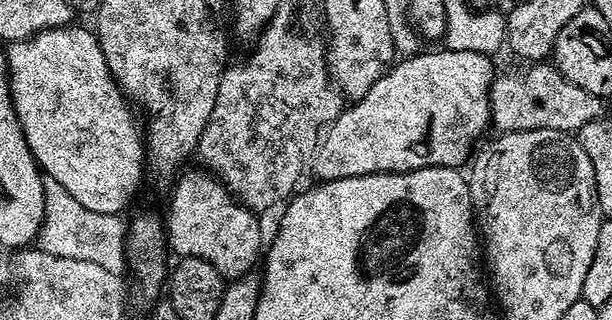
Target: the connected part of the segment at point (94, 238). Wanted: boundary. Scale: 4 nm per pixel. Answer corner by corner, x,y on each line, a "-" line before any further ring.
44,175
43,180
44,224
37,237
38,247
55,256
90,261
101,265
109,272
122,275
127,268
125,256
127,228
124,221
121,222
122,219
115,214
91,212
54,177

